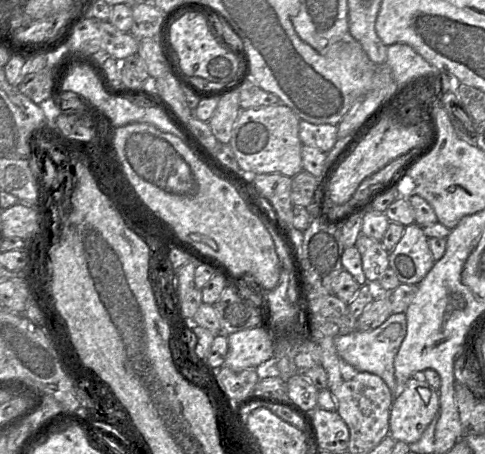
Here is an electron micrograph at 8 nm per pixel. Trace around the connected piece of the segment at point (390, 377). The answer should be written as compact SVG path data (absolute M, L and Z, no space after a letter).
M405 313L392 314L382 325L370 332L354 331L347 335L334 337L338 355L360 372L379 376L393 394L393 402L399 395L400 386L394 374L394 359L406 336L407 321Z

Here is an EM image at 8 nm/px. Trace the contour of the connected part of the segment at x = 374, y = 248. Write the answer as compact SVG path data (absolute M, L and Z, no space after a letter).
M362 233L355 244L362 258L362 267L368 283L377 283L389 267L389 252L381 241Z

